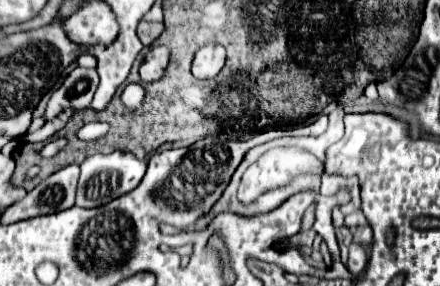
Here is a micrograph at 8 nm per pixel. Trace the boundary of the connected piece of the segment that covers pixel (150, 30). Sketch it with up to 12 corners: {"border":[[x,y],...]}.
{"border":[[140,21],[138,37],[148,47],[164,31],[164,23]]}

